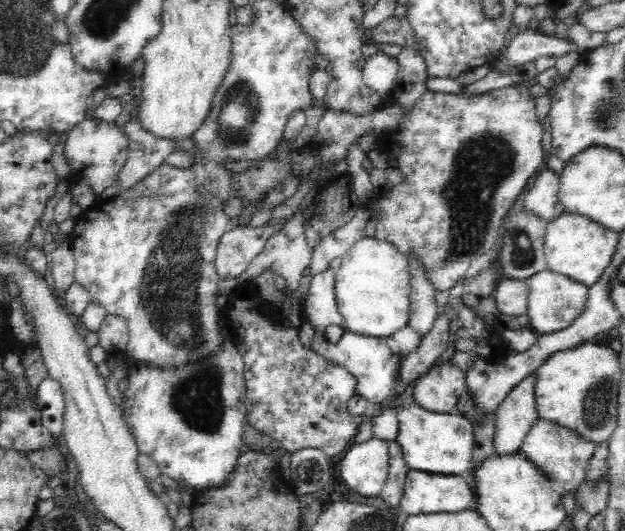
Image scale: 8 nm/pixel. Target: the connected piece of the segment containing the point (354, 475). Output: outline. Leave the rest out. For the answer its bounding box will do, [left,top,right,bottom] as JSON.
[341,437,389,496]

